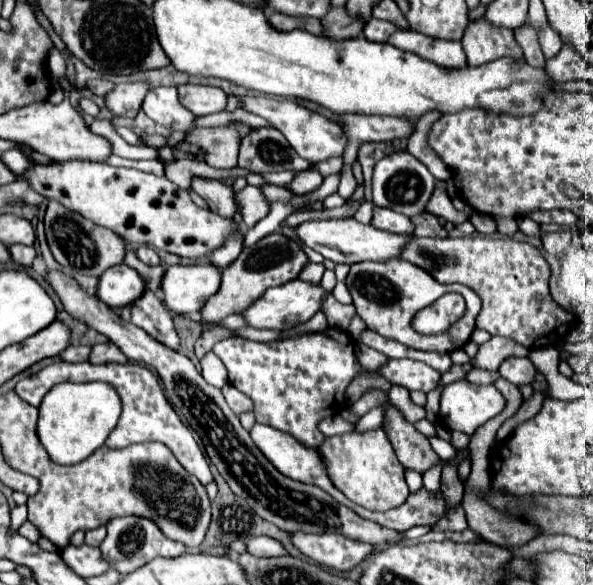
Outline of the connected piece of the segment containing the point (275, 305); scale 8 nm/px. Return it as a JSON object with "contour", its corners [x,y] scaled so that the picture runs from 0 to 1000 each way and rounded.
{"contour":[[[497,475],[477,489],[454,492],[437,513],[430,513],[430,520],[423,520],[423,526],[417,526],[417,533],[410,540],[417,544],[420,557],[427,557],[427,561],[487,564],[501,554],[514,554],[518,547],[524,547],[541,530],[545,513],[551,506],[555,506],[555,499],[541,485],[524,485],[524,482],[511,482],[511,479]]]}

